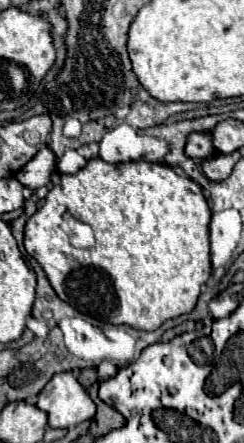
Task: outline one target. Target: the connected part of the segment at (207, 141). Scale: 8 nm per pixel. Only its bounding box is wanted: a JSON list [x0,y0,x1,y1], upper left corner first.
[186,133,214,161]

